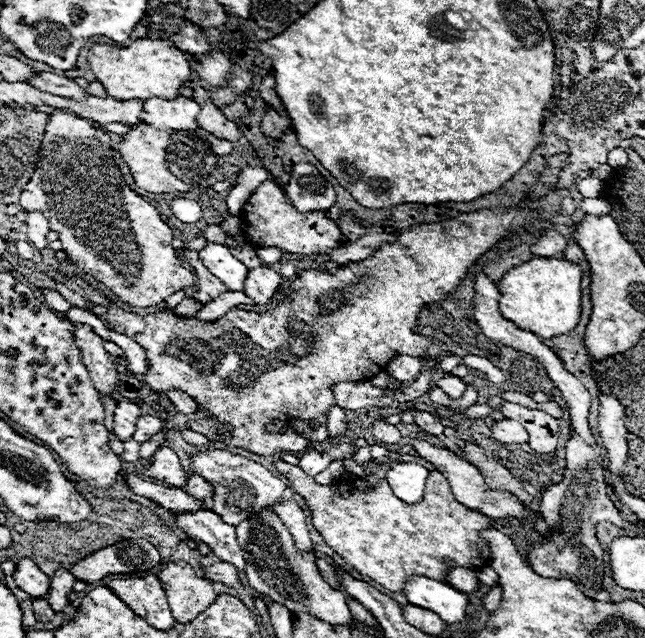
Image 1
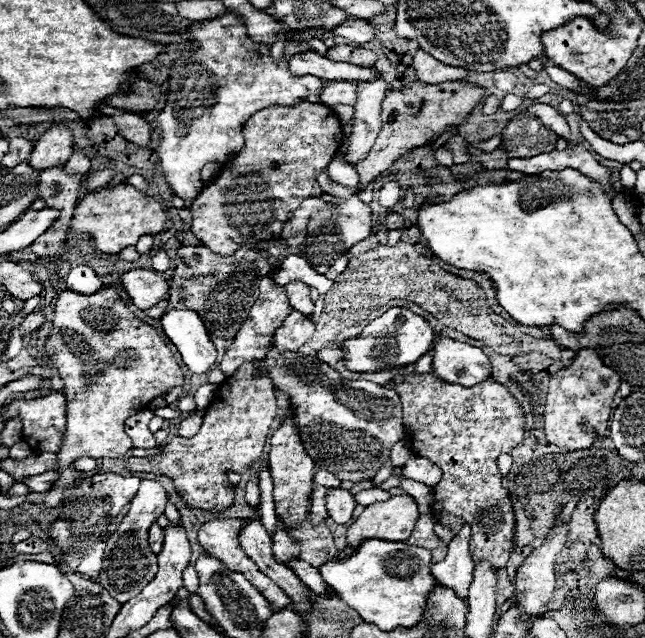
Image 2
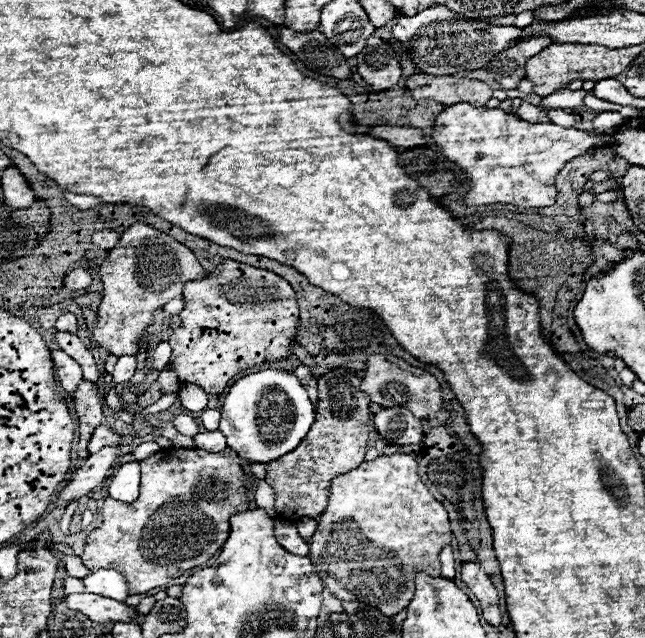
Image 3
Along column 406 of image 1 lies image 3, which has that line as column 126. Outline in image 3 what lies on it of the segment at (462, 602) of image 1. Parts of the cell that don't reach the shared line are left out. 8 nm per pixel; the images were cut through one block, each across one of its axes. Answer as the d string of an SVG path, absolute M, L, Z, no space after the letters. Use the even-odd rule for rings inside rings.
M98 570L84 578L86 590L92 594L102 594L106 598L114 598L118 602L124 602L128 594L128 582L126 578L116 570Z

